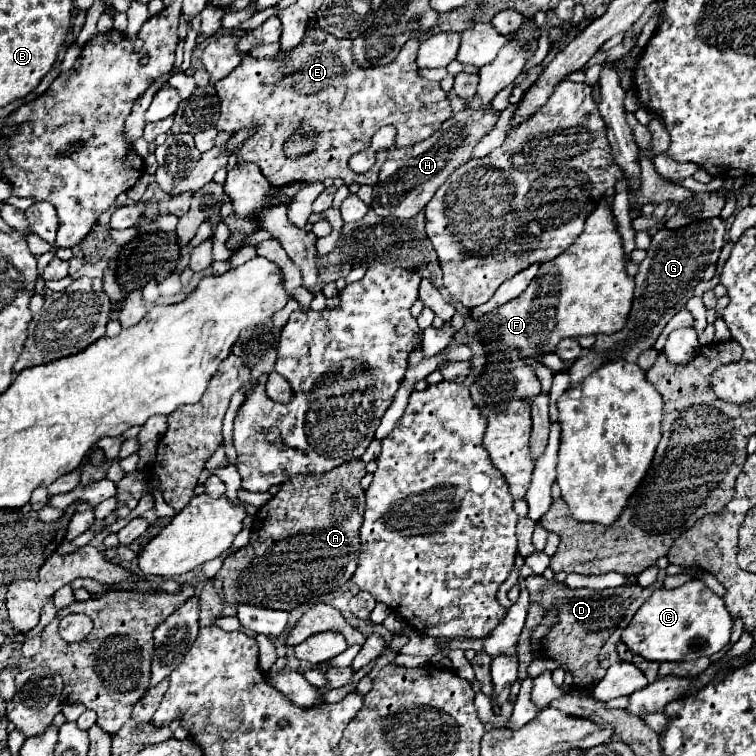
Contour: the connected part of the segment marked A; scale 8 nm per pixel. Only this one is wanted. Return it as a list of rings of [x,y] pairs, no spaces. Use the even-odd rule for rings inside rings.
[[[351,460],[343,466],[337,466],[329,474],[295,476],[283,482],[281,490],[257,512],[249,544],[239,552],[231,554],[217,572],[217,580],[223,582],[225,602],[245,602],[289,612],[301,604],[311,604],[319,596],[329,594],[341,588],[347,580],[351,580],[361,550],[359,528],[365,510],[365,490],[361,488],[361,478],[365,474],[365,462]]]

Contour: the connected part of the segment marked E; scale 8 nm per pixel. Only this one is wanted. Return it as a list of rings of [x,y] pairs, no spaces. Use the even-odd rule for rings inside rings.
[[[313,30],[307,32],[305,42],[301,42],[301,46],[297,46],[289,56],[275,56],[275,58],[267,58],[267,60],[255,60],[253,56],[243,56],[243,62],[231,72],[227,74],[227,78],[221,78],[215,84],[217,96],[221,100],[221,116],[217,122],[219,130],[225,132],[237,132],[243,126],[249,124],[259,124],[259,130],[255,136],[251,136],[243,148],[237,154],[237,162],[253,162],[261,168],[263,176],[271,182],[271,186],[283,188],[295,182],[323,182],[325,178],[341,178],[343,184],[351,186],[351,184],[369,184],[373,186],[377,182],[377,174],[379,168],[385,162],[385,152],[377,152],[377,162],[375,166],[365,172],[365,174],[355,174],[349,168],[349,158],[359,152],[365,150],[371,144],[373,134],[381,128],[381,126],[395,126],[397,136],[395,136],[395,146],[413,146],[425,138],[433,136],[439,126],[447,120],[453,118],[453,110],[449,106],[447,94],[445,90],[439,86],[439,82],[429,82],[425,78],[419,76],[419,68],[415,64],[417,58],[417,50],[419,50],[419,40],[409,40],[405,42],[405,46],[401,48],[401,52],[397,54],[397,58],[393,62],[389,62],[387,66],[381,68],[357,68],[353,64],[353,56],[351,56],[351,40],[339,40],[327,32]],[[301,128],[307,128],[307,132],[311,134],[319,134],[311,154],[305,156],[305,160],[289,160],[283,144],[289,140],[289,136]]]

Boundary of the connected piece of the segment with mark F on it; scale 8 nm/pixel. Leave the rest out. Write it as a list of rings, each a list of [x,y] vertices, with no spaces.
[[[599,202],[599,206],[593,210],[593,214],[587,218],[585,230],[581,232],[581,236],[577,236],[575,242],[573,242],[563,254],[559,254],[555,260],[545,262],[545,264],[541,266],[541,274],[535,276],[535,278],[531,280],[529,288],[527,288],[519,298],[515,298],[515,300],[511,300],[511,302],[507,302],[507,304],[503,304],[503,306],[499,306],[499,308],[495,308],[493,312],[485,314],[485,318],[481,320],[481,326],[479,326],[479,332],[477,332],[477,334],[483,338],[485,346],[489,348],[489,364],[487,364],[487,372],[485,372],[483,376],[479,376],[477,382],[471,386],[471,398],[473,398],[473,402],[481,408],[483,416],[489,420],[489,426],[487,426],[487,434],[485,434],[483,446],[485,446],[485,450],[489,452],[493,466],[495,466],[495,468],[503,474],[503,478],[507,480],[509,492],[511,492],[511,496],[513,496],[515,500],[519,500],[519,498],[525,496],[527,486],[531,484],[533,468],[535,468],[533,458],[531,458],[531,452],[529,452],[529,436],[531,436],[531,406],[529,406],[529,400],[535,398],[535,396],[541,392],[541,382],[539,382],[539,378],[537,378],[537,376],[533,374],[533,370],[519,358],[519,354],[523,352],[523,354],[529,354],[531,358],[535,358],[533,354],[537,354],[537,352],[543,352],[543,354],[555,352],[555,346],[557,346],[559,340],[563,340],[563,338],[581,338],[581,336],[589,336],[589,334],[597,336],[597,334],[615,334],[615,332],[619,332],[619,330],[625,326],[625,322],[627,322],[627,314],[629,314],[629,310],[631,310],[631,298],[633,298],[633,290],[635,290],[635,282],[633,282],[633,278],[627,274],[625,264],[627,264],[627,254],[625,254],[625,250],[623,250],[623,240],[621,240],[621,234],[619,234],[619,230],[617,230],[617,222],[615,222],[615,216],[613,216],[613,208],[611,208],[609,202]]]

